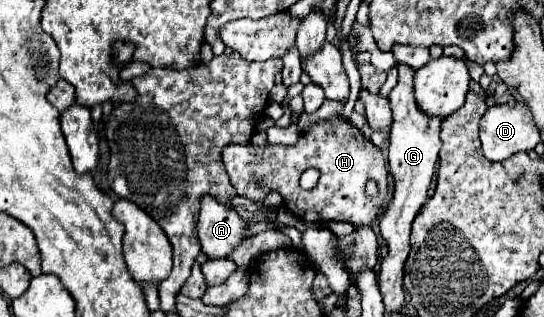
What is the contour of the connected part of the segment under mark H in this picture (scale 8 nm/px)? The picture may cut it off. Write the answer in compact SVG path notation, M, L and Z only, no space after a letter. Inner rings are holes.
M340 116L310 126L294 146L268 144L258 148L252 144L230 144L222 150L222 160L238 196L260 200L270 190L276 190L284 198L284 206L306 222L340 220L358 226L356 218L360 218L360 226L372 226L384 210L388 196L388 172L380 148L376 148L358 128ZM306 168L320 170L320 180L312 190L304 190L298 184ZM368 178L378 182L378 198L366 196L364 188Z

